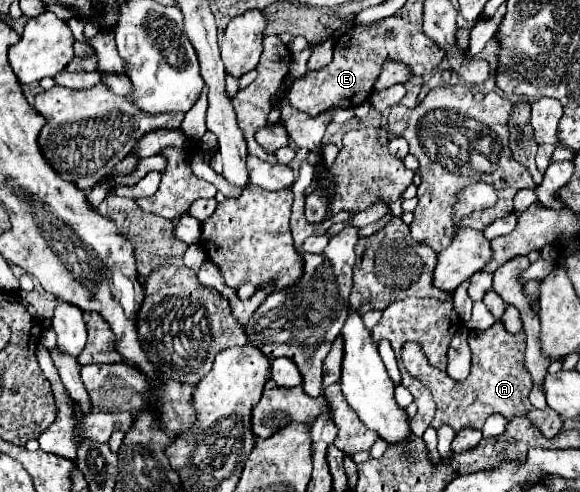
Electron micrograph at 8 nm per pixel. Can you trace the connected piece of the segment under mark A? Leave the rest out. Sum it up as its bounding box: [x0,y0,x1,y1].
[401,323,563,439]

